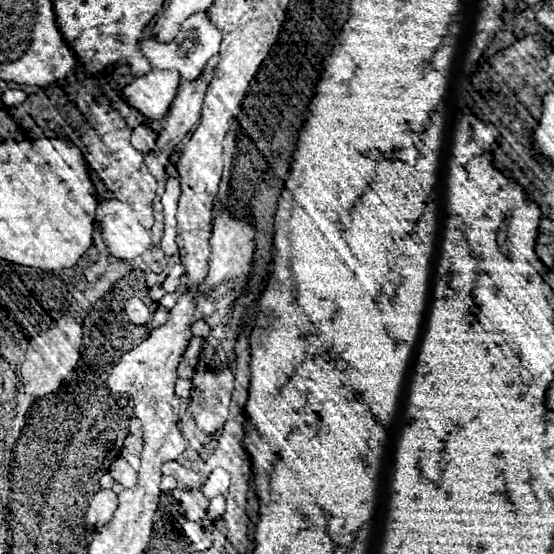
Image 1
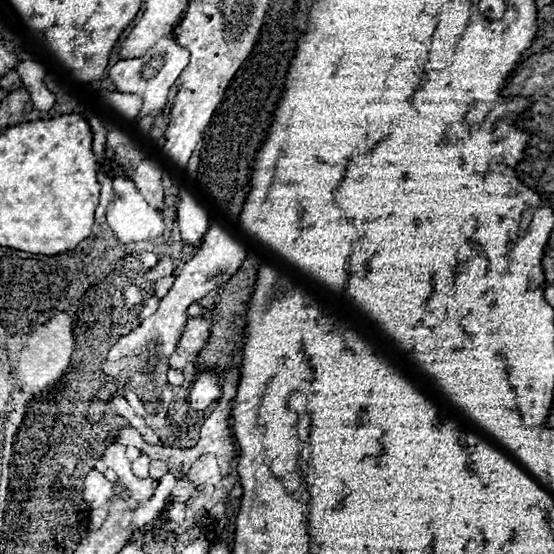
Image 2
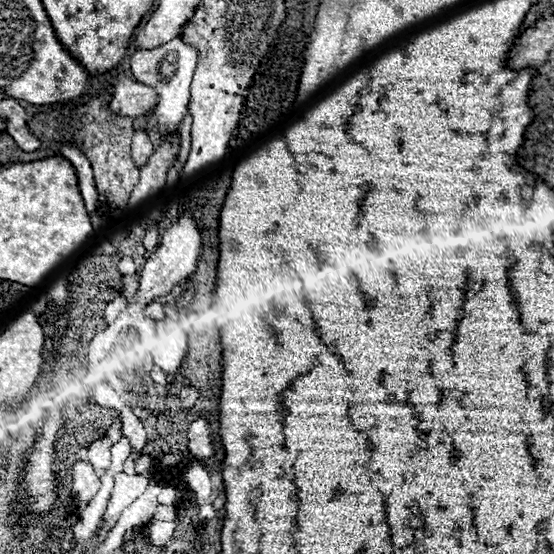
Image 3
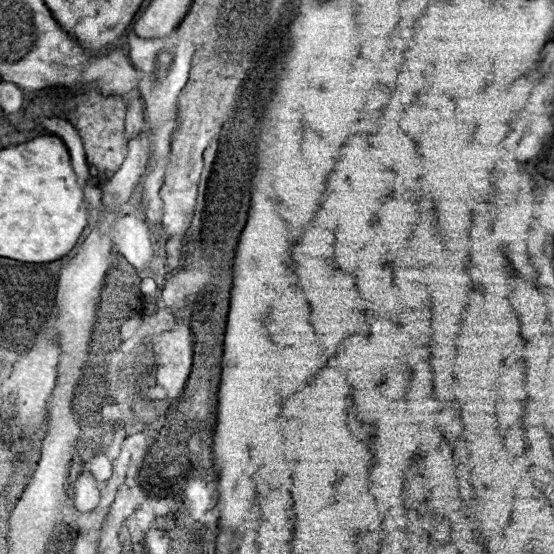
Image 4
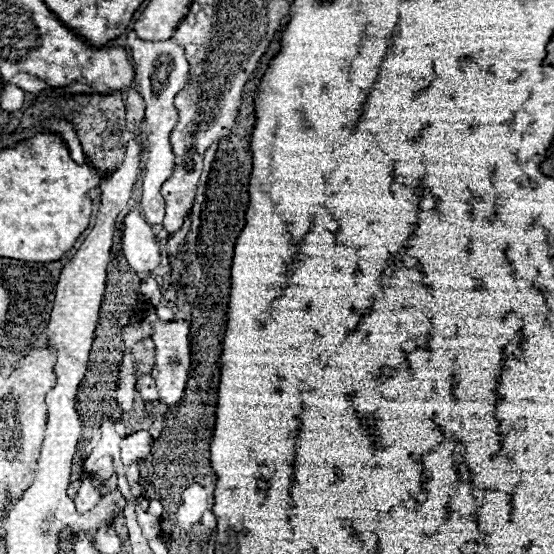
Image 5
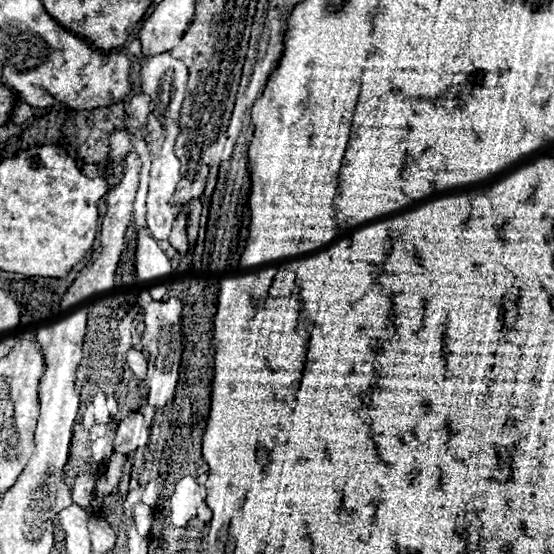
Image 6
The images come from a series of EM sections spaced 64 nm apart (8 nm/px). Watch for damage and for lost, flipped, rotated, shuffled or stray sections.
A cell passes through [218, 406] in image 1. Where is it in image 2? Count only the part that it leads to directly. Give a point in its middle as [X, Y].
[205, 391]

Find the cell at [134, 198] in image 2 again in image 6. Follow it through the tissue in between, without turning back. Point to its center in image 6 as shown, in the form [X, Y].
[152, 264]

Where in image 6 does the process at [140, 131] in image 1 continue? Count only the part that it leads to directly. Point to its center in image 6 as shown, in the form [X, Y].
[138, 106]

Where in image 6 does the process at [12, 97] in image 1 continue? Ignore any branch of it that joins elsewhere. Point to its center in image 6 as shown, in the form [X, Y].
[22, 113]

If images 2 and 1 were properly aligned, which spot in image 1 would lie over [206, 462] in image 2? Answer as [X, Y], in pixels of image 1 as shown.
[217, 480]

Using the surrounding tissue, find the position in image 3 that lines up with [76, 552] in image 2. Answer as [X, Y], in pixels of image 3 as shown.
[68, 548]

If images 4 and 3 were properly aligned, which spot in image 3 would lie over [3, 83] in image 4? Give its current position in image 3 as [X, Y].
[6, 99]

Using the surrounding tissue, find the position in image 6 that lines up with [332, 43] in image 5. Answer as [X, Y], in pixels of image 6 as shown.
[338, 59]

